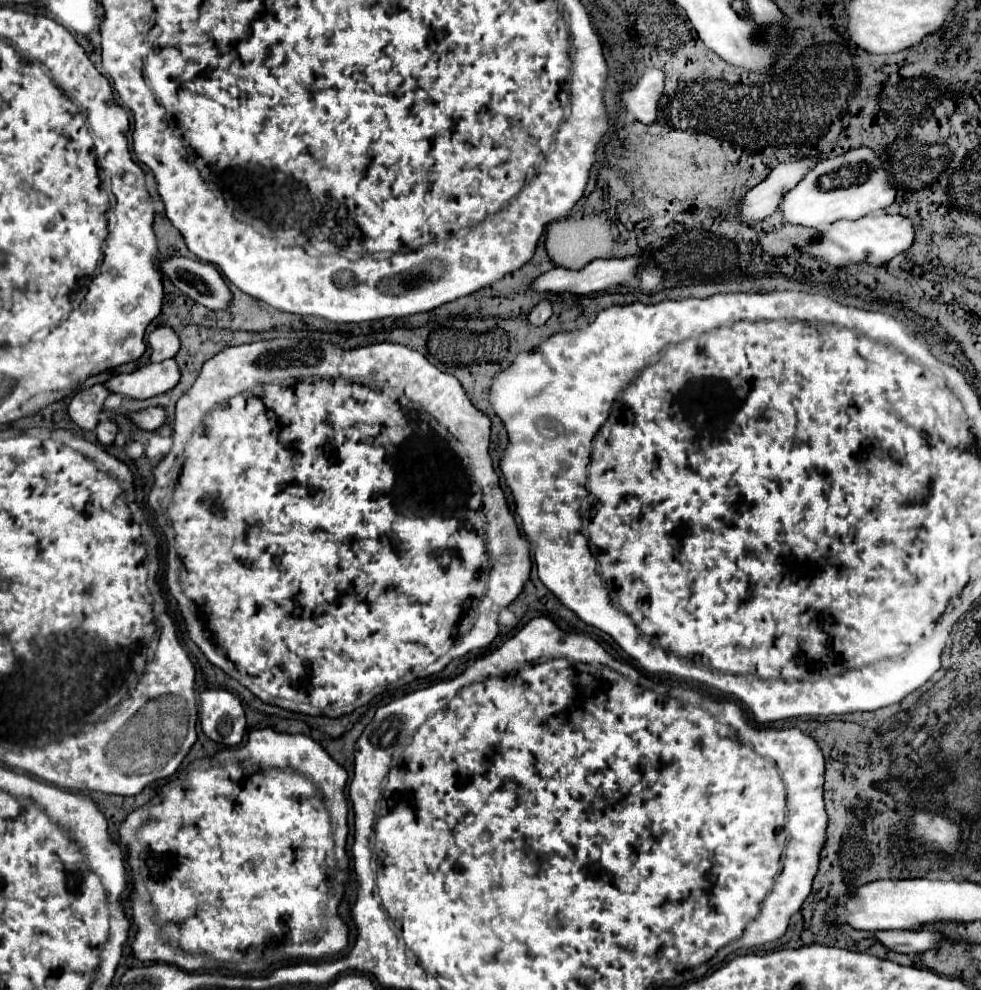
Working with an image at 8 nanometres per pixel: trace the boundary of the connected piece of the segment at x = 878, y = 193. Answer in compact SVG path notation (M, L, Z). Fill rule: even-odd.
M868 148L850 150L838 158L818 162L784 198L778 210L786 224L822 230L836 220L858 220L870 212L888 208L896 198L896 188L886 180L882 160Z

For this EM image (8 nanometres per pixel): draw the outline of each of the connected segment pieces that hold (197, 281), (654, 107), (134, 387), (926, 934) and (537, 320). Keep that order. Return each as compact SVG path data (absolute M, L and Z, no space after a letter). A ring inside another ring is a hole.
M172 254L170 258L160 260L160 270L178 290L210 310L226 308L232 298L226 282L212 264L200 264L198 260Z
M648 68L640 74L636 84L620 94L622 108L642 124L652 124L658 116L658 102L664 88L664 74Z
M170 358L158 364L148 364L130 374L118 374L110 378L104 386L108 386L112 394L122 394L134 400L146 400L168 392L170 388L176 386L178 380L180 380L178 364Z
M886 930L886 932L876 932L874 938L886 946L888 950L894 950L894 952L904 952L904 954L910 954L910 952L926 952L928 948L936 946L940 942L940 934L936 932L930 932L930 930L920 930L920 932L914 932L914 930Z
M542 300L536 304L536 308L528 314L528 320L532 326L542 326L544 322L548 322L552 316L552 306L548 300Z

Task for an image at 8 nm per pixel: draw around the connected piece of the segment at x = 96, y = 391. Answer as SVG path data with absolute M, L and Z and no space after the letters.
M96 384L88 390L82 390L72 396L68 404L68 416L80 430L94 430L98 424L98 414L102 412L102 404L110 392Z

